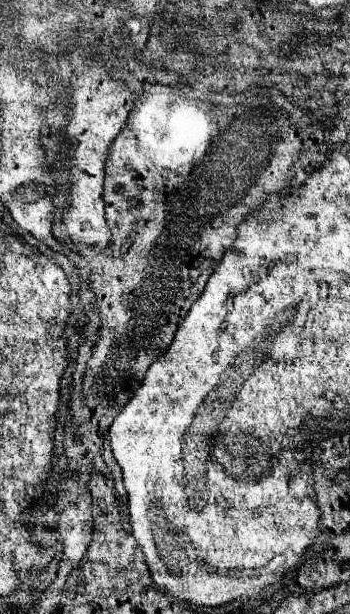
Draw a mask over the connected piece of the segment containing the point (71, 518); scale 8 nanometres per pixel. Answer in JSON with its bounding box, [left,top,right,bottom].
[57,487,93,571]

